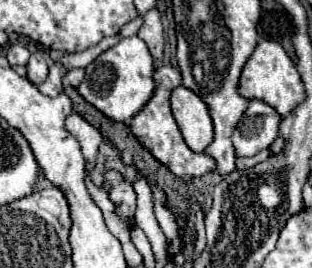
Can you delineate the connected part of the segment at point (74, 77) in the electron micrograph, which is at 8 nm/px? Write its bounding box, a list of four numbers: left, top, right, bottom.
[62,68,85,88]

